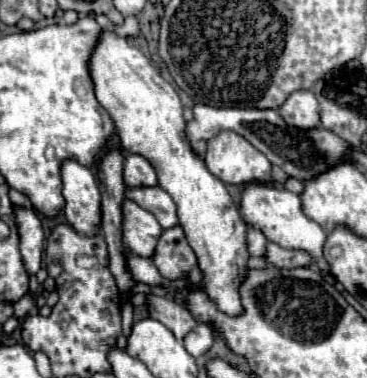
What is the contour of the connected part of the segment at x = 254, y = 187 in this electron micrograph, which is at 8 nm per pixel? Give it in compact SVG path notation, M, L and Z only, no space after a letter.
M251 183L243 189L241 193L241 215L243 219L265 233L265 237L285 249L303 249L311 255L315 255L315 260L319 262L318 269L321 272L330 272L330 267L323 258L323 243L327 239L327 233L321 229L319 223L311 221L303 209L301 209L301 197L287 191L287 189L277 189L273 185L261 185L261 183Z

